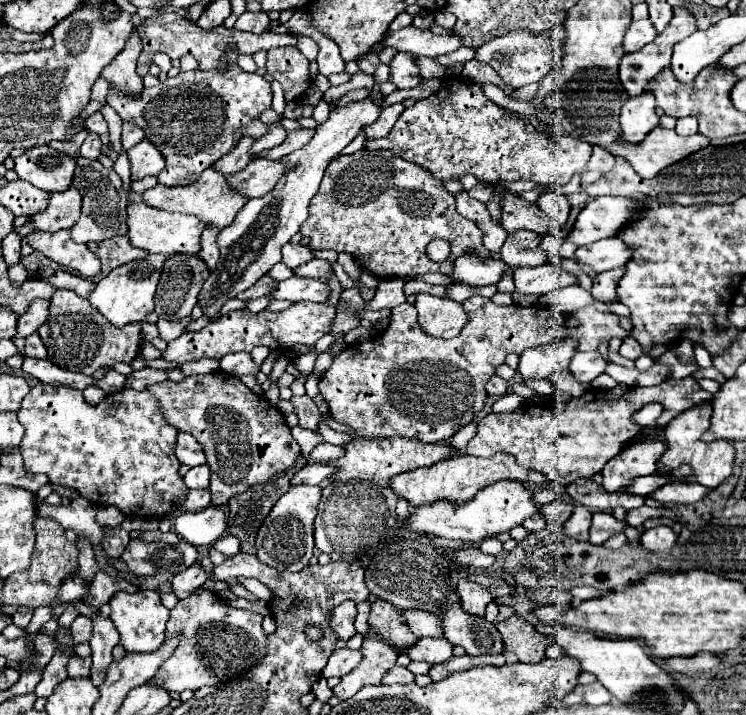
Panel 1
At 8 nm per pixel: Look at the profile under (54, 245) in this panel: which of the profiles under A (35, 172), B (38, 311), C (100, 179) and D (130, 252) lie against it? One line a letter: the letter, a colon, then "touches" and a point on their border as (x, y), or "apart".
A: apart
B: apart
C: touches (73, 239)
D: touches (98, 259)

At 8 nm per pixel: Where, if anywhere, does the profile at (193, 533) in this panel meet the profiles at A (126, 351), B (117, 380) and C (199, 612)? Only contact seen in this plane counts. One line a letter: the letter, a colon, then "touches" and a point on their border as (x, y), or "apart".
A: apart
B: apart
C: apart

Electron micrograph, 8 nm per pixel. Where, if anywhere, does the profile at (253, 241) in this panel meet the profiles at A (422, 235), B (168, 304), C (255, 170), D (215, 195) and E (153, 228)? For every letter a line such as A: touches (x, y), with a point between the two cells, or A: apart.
A: touches (315, 193)
B: touches (203, 285)
C: touches (275, 183)
D: touches (235, 215)
E: apart

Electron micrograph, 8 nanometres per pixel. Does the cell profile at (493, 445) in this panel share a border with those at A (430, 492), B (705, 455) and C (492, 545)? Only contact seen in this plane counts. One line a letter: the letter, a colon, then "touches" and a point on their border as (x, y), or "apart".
A: touches (515, 460)
B: touches (685, 411)
C: apart

